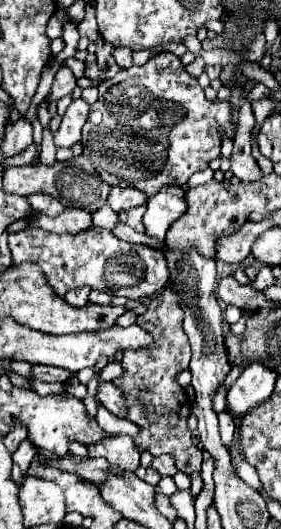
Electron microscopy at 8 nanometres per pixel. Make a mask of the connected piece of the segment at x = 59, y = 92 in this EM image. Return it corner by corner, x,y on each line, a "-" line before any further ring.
62,63
60,69
55,75
54,82
51,87
51,93
48,95
48,102
59,100
65,95
71,94
76,86
77,78
71,70

